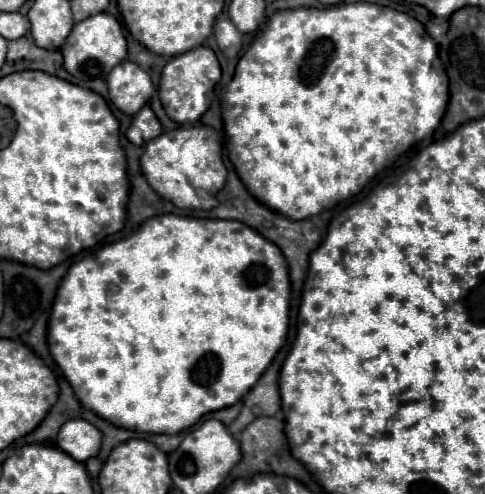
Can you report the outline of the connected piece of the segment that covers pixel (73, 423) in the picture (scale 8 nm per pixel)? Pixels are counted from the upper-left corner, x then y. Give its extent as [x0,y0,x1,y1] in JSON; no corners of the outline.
[57,419,101,463]

